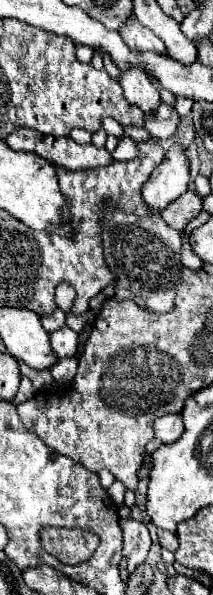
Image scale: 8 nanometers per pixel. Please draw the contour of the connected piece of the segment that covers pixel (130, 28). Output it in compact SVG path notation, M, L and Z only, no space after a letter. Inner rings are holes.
M130 16L118 32L126 40L126 44L134 50L152 50L152 52L164 54L162 40L158 36L154 36L154 32L150 28L144 28L134 16Z

